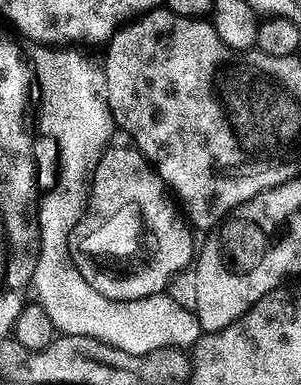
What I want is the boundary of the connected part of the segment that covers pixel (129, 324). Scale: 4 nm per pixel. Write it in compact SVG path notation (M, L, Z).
M39 46L34 49L35 60L33 56L33 76L37 81L37 108L39 104L39 124L43 127L43 132L47 136L52 136L55 139L55 144L59 147L59 181L52 186L51 189L42 193L41 199L37 205L37 211L39 214L39 253L37 254L37 266L35 267L35 279L33 281L33 293L35 292L34 299L43 307L45 314L49 314L49 318L53 318L53 326L62 335L72 336L73 334L81 334L82 336L88 336L89 338L97 338L101 342L111 344L117 350L125 350L129 354L149 354L150 352L160 352L162 348L181 348L184 350L190 349L194 345L195 341L199 339L201 335L201 329L199 327L199 320L196 318L194 311L190 308L183 308L177 302L173 302L173 298L170 294L160 294L157 296L146 296L145 298L137 298L136 300L114 300L113 298L107 298L104 294L99 294L97 290L93 290L93 287L89 286L89 283L85 282L81 274L78 273L77 266L74 265L73 258L70 256L70 235L73 234L74 227L77 226L78 220L84 216L84 212L87 206L88 187L91 178L91 173L94 172L97 162L101 158L101 154L110 145L111 136L117 130L115 127L115 119L113 114L109 110L109 102L107 101L107 79L103 73L102 67L90 64L85 57L81 56L80 51L68 50L63 46Z

